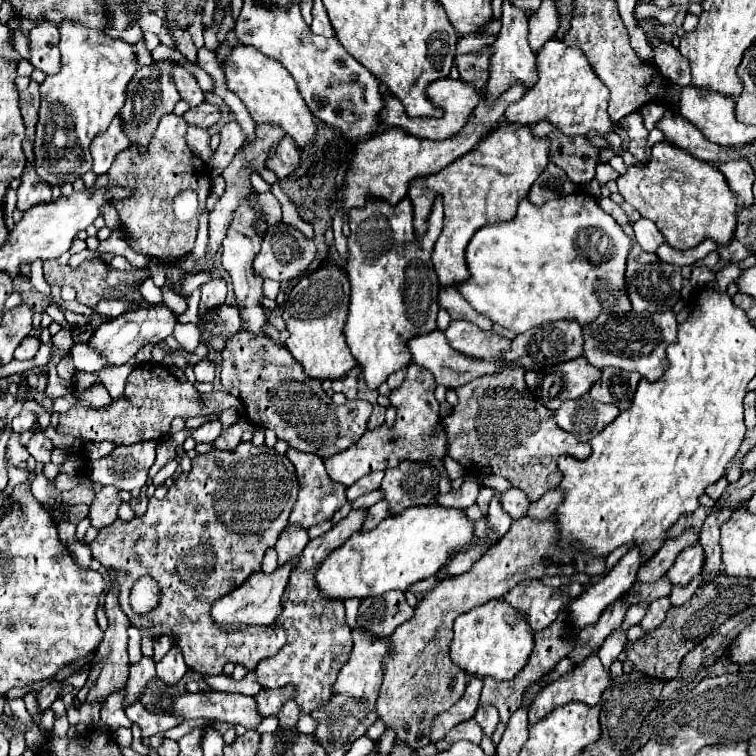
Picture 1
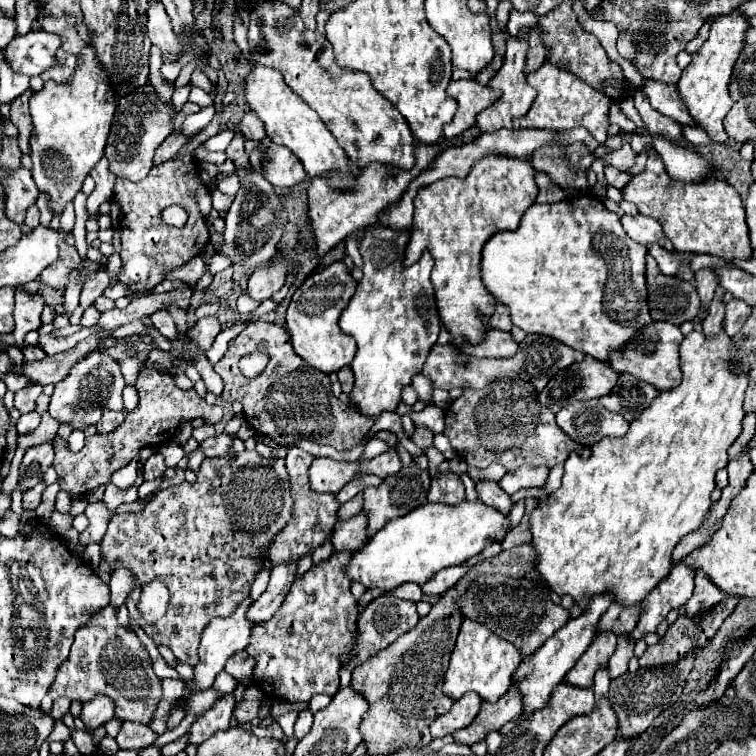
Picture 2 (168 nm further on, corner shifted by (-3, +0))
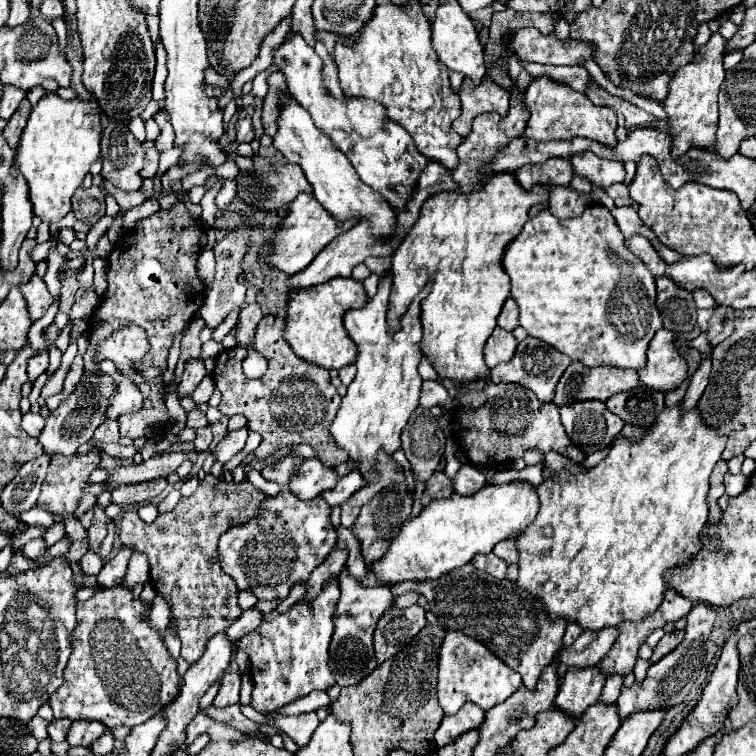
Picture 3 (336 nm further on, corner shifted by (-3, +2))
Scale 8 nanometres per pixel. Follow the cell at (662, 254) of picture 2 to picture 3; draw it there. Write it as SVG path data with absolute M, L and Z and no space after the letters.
M635 235L635 237L625 239L625 247L627 247L629 251L633 251L633 253L645 263L645 267L647 267L655 277L663 275L663 265L665 265L665 261L663 261L663 259L659 257L659 253L651 247L649 239Z

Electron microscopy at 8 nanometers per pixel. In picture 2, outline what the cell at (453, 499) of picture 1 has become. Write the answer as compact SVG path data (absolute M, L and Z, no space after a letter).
M441 473L439 479L431 481L431 491L427 495L429 501L435 503L447 503L447 505L457 505L465 501L465 487L463 481L455 473Z

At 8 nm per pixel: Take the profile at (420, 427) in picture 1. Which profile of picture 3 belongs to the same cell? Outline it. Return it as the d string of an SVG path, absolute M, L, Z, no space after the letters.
M303 459L289 483L289 491L301 501L309 501L325 489L331 489L337 479L339 475L333 469L323 469L315 459Z

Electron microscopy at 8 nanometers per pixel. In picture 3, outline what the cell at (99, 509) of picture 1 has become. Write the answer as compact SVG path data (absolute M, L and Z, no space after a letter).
M73 541L63 557L65 557L65 561L67 561L69 565L73 565L73 563L77 563L85 553L87 553L87 543L85 543L85 541Z

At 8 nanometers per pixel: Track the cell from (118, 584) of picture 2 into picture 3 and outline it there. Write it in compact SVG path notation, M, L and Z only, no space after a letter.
M133 553L131 561L129 561L129 567L127 567L127 573L125 573L125 579L123 579L123 587L129 587L133 589L133 585L137 583L147 583L149 581L149 561L147 561L147 555L143 553Z

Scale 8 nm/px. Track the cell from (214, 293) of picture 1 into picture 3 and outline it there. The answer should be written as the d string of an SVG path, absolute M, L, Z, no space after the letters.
M189 359L189 361L185 363L185 371L183 371L183 379L181 379L179 389L177 389L177 391L179 391L177 397L179 397L179 399L189 397L189 395L195 391L195 387L203 381L205 375L207 375L207 373L205 373L203 361L201 361L201 359Z

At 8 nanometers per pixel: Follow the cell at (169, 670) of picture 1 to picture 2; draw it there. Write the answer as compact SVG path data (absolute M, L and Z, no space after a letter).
M161 679L161 687L163 687L163 697L159 701L155 719L149 723L149 727L153 727L153 731L157 731L159 735L167 731L165 723L167 723L167 717L171 713L171 707L185 693L185 687L183 687L181 679Z

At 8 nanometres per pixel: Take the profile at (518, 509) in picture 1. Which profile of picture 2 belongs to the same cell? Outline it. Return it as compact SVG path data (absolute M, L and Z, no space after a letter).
M481 481L481 483L477 483L477 493L479 493L479 499L483 503L493 505L503 515L509 515L509 511L513 509L511 497L497 483L493 483L493 481Z

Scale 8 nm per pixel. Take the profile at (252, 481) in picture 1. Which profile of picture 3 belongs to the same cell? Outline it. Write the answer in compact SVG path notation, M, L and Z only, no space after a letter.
M205 475L201 485L191 497L179 499L177 507L171 513L159 515L153 523L145 523L137 511L127 511L121 519L121 543L123 545L133 545L133 551L145 553L149 557L149 567L151 567L151 583L159 595L163 595L171 607L171 613L177 619L177 635L183 641L183 657L189 663L199 661L203 655L207 641L215 635L225 631L239 615L243 613L237 605L237 595L239 591L235 589L235 581L221 571L219 559L217 559L217 541L219 537L235 523L249 521L249 517L257 517L259 513L259 503L267 495L253 487L249 481L241 483L227 483L223 479L215 479L213 475Z

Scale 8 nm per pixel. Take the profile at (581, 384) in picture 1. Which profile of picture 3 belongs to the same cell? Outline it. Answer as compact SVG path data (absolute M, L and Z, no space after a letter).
M571 363L557 383L555 405L567 405L583 399L607 401L611 395L631 391L639 385L637 371L609 369L609 367L583 367Z

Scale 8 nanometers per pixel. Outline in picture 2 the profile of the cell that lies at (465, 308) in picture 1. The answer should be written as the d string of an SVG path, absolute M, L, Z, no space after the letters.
M495 303L493 315L491 315L491 317L485 317L485 327L487 327L487 329L511 331L511 319L509 319L507 307L503 307L503 303Z

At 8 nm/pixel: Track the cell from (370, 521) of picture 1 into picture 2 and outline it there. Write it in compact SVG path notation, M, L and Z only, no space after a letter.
M359 513L359 515L351 517L349 521L337 521L331 543L333 543L335 551L341 551L341 549L357 551L359 547L363 547L367 537L369 537L367 515Z

